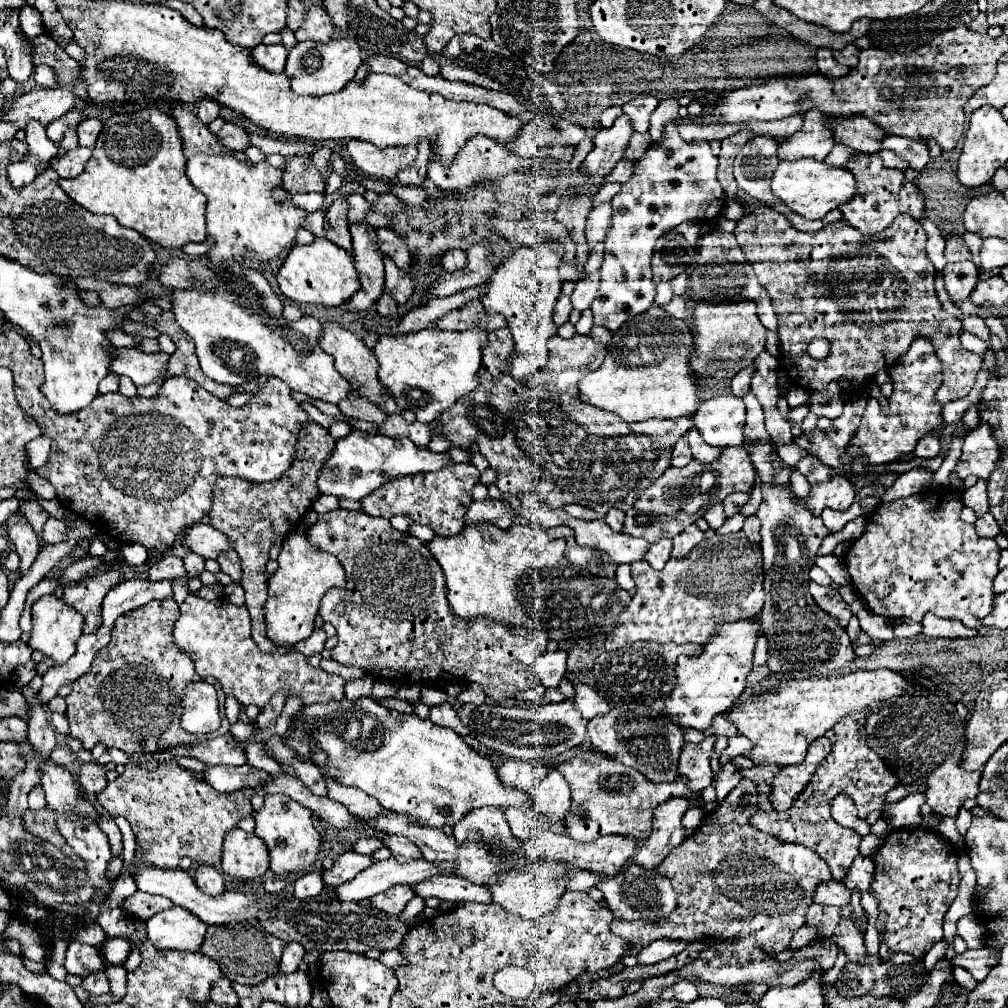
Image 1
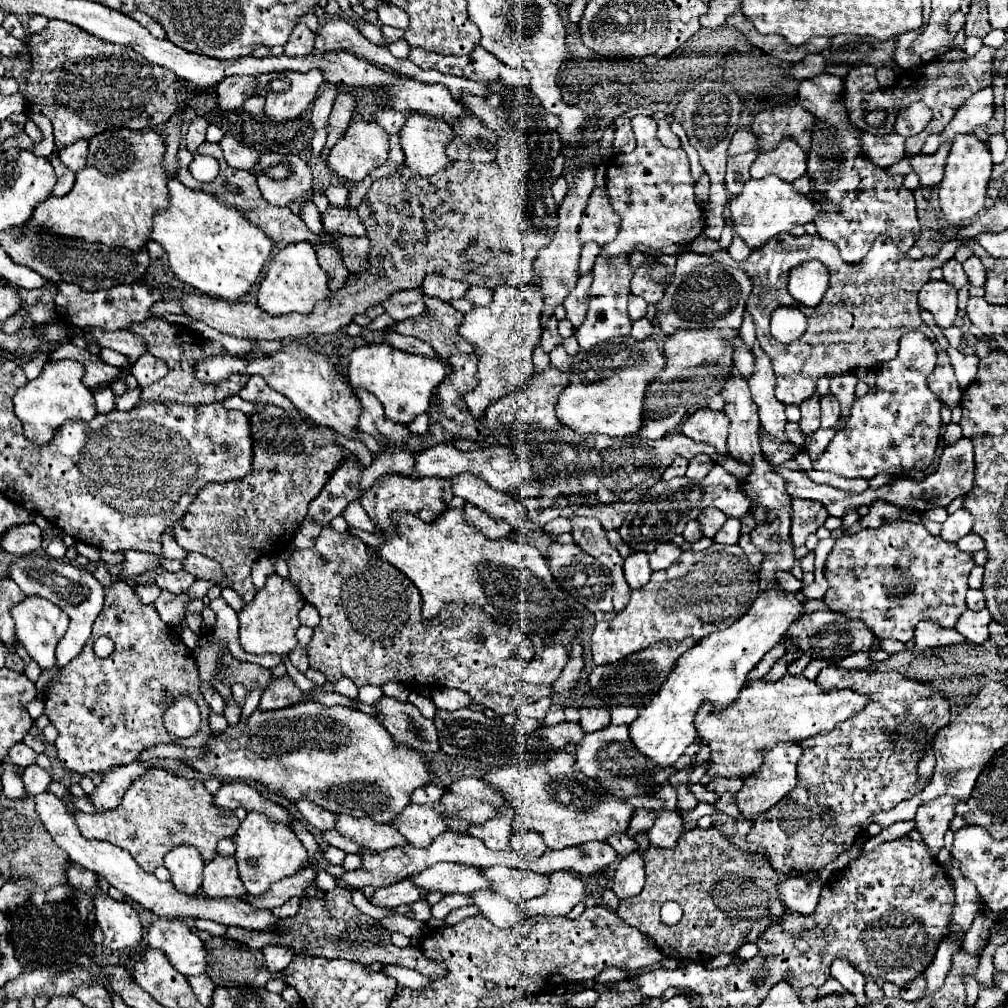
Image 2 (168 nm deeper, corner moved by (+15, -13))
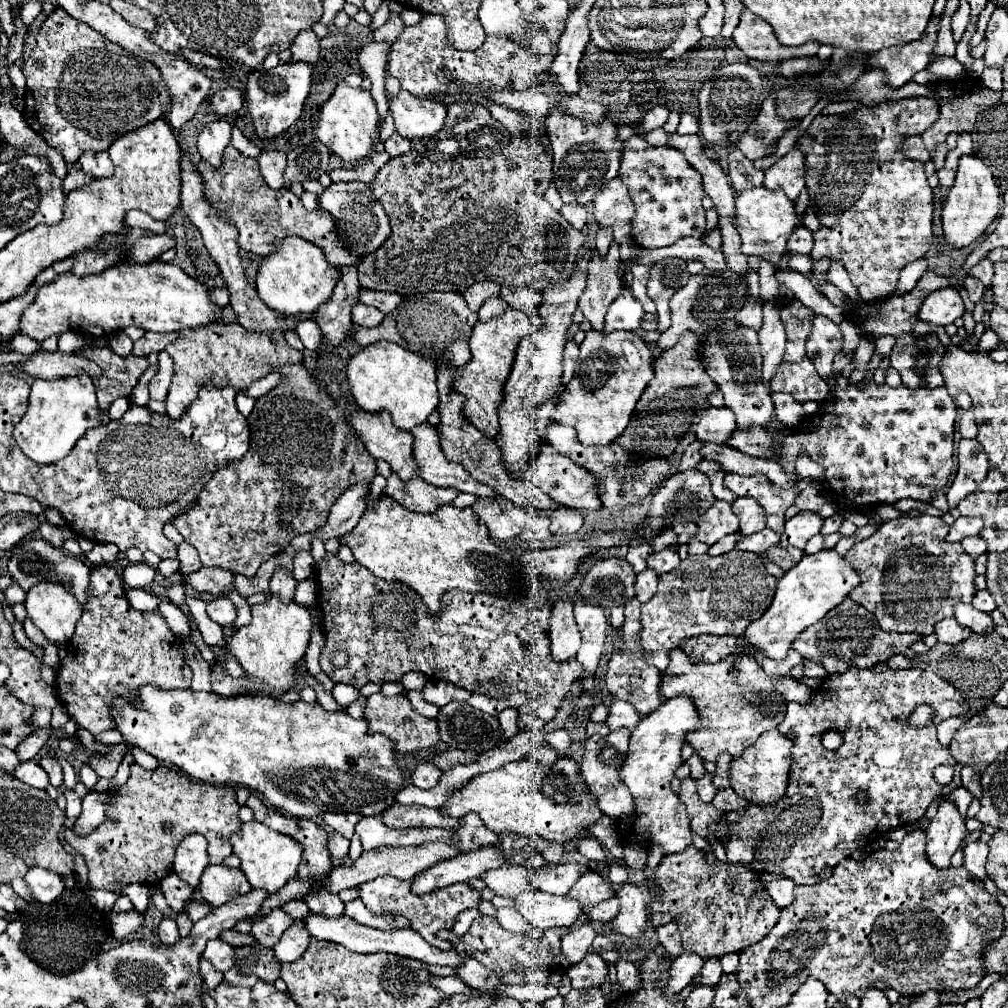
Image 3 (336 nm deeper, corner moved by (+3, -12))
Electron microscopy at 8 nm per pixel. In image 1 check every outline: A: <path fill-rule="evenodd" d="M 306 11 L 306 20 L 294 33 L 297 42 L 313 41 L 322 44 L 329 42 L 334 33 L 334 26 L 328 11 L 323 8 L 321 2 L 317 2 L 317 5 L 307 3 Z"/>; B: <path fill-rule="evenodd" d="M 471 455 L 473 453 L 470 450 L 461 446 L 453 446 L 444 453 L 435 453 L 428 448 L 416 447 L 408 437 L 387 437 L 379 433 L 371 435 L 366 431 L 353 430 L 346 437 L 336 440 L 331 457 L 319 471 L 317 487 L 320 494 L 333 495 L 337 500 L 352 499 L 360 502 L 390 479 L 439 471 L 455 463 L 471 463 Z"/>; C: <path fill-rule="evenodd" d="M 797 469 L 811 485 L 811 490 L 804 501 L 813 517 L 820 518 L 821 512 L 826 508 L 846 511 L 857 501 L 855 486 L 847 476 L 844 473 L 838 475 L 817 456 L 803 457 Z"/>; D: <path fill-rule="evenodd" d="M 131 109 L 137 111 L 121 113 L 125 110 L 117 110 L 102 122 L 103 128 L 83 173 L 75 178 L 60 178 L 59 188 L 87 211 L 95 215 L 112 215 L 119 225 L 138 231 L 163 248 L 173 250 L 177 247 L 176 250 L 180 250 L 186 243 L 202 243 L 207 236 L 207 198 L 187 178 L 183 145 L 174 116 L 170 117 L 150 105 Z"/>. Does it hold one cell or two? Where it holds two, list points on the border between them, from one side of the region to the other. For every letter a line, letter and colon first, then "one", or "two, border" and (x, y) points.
A: one
B: one
C: one
D: one

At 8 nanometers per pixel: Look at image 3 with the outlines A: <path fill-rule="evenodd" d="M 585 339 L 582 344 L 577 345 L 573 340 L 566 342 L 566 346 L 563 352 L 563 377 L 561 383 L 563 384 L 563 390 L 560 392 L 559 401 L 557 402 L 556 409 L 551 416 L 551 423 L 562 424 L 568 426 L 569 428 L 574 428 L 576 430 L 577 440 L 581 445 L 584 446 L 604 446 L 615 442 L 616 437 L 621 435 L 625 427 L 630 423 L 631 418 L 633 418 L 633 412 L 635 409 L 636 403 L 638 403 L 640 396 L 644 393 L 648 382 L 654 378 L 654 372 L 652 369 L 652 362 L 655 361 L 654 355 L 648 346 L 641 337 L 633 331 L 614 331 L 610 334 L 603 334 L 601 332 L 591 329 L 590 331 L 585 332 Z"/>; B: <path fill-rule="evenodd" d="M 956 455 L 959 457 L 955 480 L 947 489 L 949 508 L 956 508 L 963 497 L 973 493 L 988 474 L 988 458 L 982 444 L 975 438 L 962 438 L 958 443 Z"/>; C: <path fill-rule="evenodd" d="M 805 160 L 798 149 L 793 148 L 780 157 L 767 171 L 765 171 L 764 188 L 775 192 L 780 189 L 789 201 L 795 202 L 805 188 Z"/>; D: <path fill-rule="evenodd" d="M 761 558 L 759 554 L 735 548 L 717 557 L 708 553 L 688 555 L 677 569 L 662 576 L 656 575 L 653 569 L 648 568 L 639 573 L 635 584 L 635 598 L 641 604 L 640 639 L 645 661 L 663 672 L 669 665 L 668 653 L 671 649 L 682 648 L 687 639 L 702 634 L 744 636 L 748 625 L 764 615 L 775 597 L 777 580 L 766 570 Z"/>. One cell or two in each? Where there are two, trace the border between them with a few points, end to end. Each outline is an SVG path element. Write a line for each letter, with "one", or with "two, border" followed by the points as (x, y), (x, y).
A: two, border (579, 345), (573, 375), (563, 386)
B: one
C: one
D: two, border (659, 576), (655, 593), (646, 602), (641, 604)

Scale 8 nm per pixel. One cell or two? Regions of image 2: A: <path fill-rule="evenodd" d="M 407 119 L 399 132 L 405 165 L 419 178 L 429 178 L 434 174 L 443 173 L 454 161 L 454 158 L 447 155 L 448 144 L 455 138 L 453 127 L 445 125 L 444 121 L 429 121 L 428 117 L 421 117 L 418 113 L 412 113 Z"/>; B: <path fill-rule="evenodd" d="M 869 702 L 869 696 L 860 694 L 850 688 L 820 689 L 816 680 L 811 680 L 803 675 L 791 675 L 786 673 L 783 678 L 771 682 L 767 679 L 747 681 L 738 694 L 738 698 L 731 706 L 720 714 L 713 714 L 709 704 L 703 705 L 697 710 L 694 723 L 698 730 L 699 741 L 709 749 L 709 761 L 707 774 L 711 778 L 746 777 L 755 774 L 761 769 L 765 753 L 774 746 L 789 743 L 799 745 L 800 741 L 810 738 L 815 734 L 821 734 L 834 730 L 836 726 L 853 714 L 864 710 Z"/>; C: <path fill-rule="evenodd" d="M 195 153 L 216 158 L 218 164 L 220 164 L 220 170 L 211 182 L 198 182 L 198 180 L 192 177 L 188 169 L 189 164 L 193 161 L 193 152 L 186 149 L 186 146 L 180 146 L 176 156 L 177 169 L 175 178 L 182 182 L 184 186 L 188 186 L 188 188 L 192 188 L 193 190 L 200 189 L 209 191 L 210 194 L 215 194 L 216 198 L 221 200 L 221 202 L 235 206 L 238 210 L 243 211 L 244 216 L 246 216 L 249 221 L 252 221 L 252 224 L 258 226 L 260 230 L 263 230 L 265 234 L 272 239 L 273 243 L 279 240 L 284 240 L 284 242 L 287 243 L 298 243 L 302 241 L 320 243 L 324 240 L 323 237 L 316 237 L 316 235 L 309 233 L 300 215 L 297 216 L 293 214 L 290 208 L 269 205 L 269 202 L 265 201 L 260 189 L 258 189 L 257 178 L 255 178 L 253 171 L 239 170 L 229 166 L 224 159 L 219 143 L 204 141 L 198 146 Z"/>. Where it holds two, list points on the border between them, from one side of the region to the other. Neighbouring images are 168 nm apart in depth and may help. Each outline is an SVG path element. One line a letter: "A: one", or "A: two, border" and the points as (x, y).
A: one
B: one
C: one

